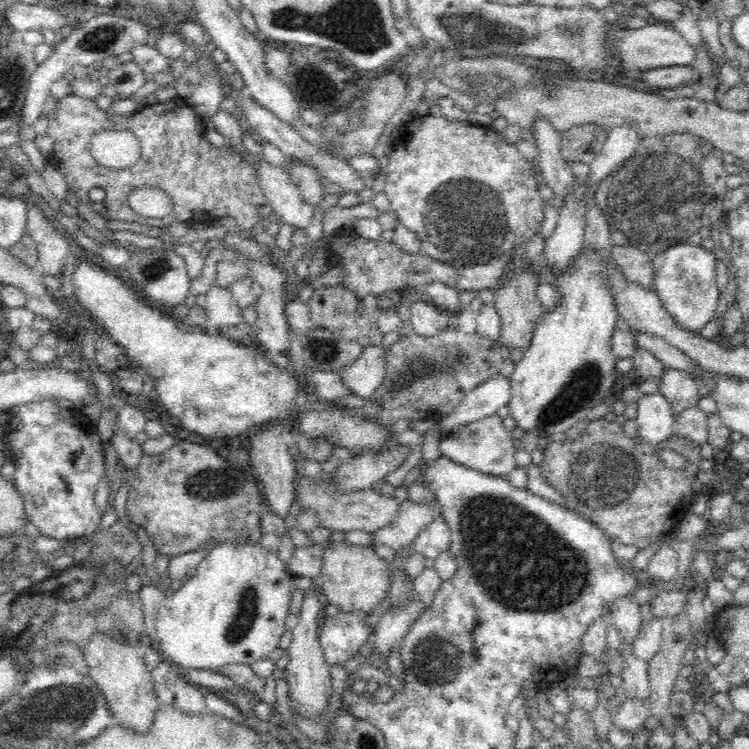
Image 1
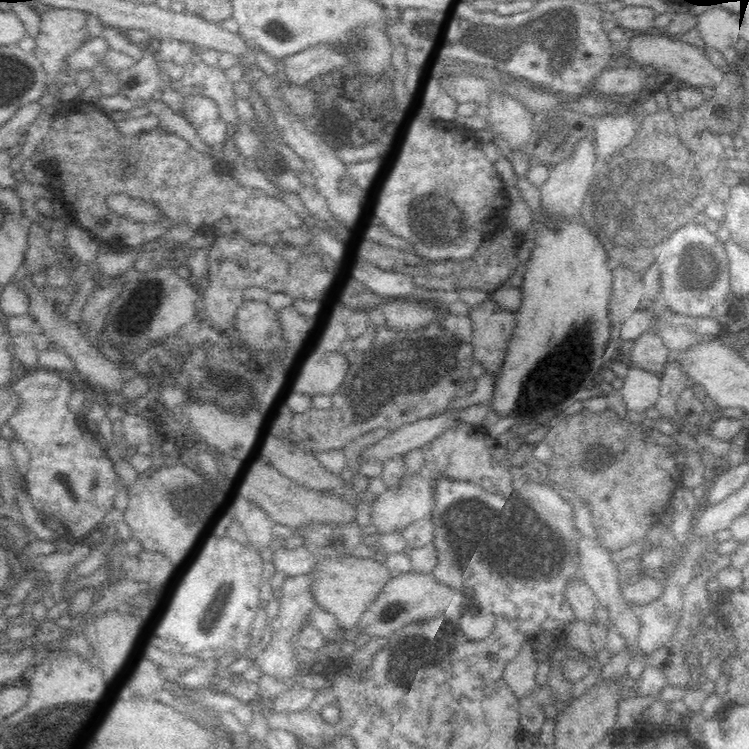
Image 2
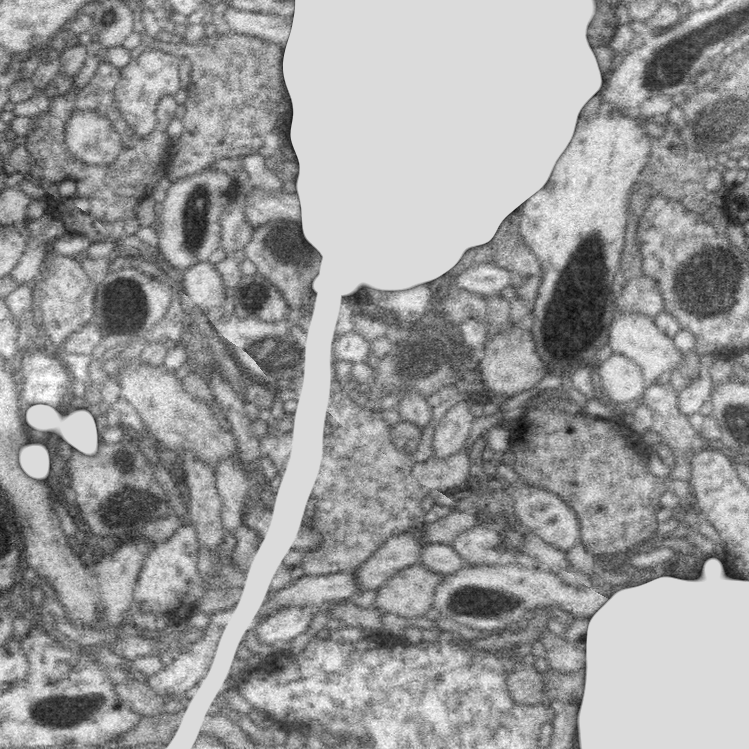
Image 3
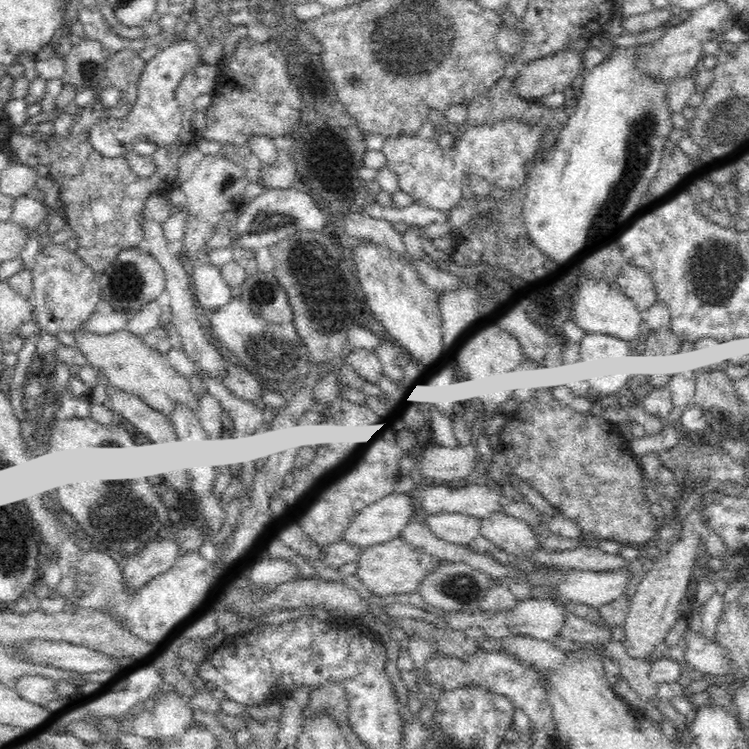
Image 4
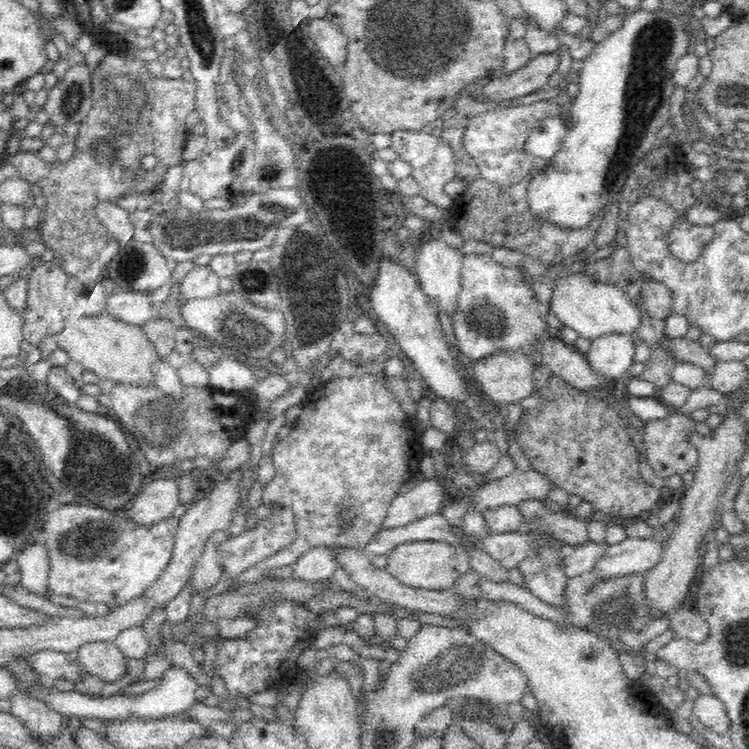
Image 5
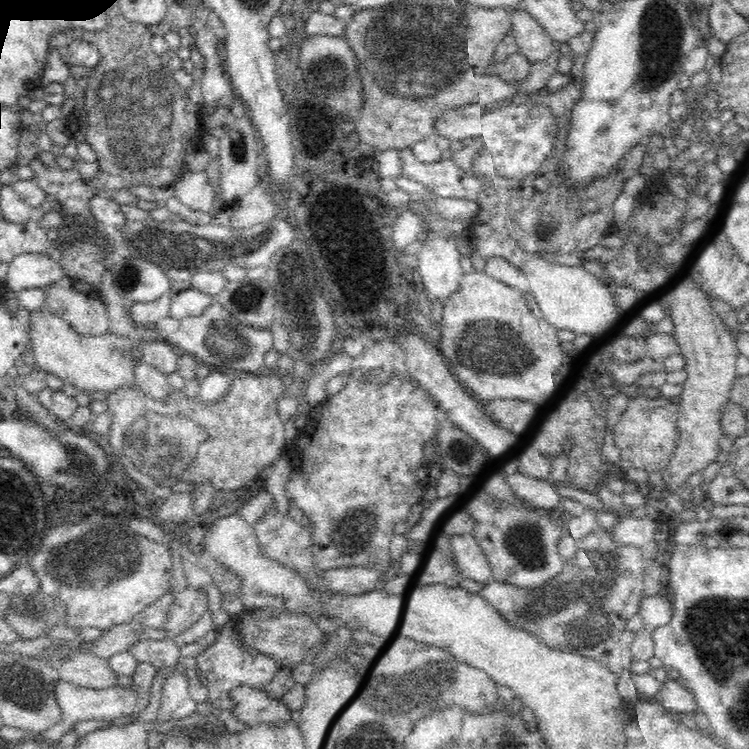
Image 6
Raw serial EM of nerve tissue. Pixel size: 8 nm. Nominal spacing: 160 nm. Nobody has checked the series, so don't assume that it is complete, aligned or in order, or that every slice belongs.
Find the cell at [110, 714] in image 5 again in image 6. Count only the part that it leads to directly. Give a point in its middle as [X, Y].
[177, 704]

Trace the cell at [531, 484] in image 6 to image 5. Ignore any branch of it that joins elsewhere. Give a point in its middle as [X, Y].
[521, 485]

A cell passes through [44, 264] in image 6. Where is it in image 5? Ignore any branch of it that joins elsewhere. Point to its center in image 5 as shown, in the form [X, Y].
[8, 260]

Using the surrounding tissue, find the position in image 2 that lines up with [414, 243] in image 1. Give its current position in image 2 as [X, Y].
[388, 245]

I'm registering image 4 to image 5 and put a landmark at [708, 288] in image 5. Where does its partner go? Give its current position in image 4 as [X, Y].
[694, 283]

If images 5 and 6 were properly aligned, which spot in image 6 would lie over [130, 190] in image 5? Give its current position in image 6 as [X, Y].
[143, 197]

